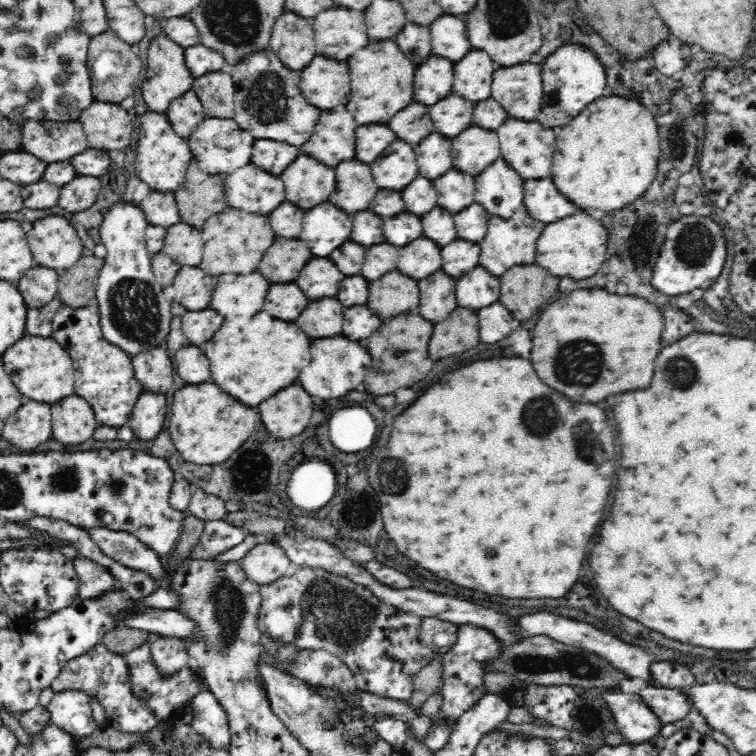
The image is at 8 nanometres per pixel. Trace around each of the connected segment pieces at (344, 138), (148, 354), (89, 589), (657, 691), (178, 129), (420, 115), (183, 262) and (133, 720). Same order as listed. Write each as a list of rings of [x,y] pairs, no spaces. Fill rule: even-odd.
[[[344,106],[324,110],[314,128],[312,138],[302,146],[302,152],[314,156],[322,164],[336,166],[346,158],[354,158],[356,122]]]
[[[154,348],[131,357],[136,380],[145,390],[166,394],[172,384],[172,362],[168,350]]]
[[[80,555],[74,560],[73,567],[79,580],[80,598],[98,598],[110,589],[115,588],[113,575],[96,562]]]
[[[648,684],[641,690],[640,697],[658,715],[662,724],[683,720],[692,709],[682,689],[670,689]]]
[[[192,89],[186,91],[180,98],[174,99],[165,113],[174,132],[185,138],[193,133],[197,124],[207,118],[203,104]]]
[[[410,104],[406,106],[406,110],[400,110],[390,120],[390,128],[398,138],[410,144],[418,144],[422,138],[434,132],[434,124],[428,118],[428,108],[422,104]]]
[[[184,221],[166,228],[162,253],[172,257],[181,266],[198,266],[202,258],[204,240],[198,228]]]
[[[99,643],[90,652],[69,660],[51,682],[51,688],[55,694],[68,689],[84,692],[104,706],[107,726],[123,733],[144,735],[156,728],[159,720],[156,714],[146,709],[146,703],[133,694],[129,672],[123,655],[110,652]]]

